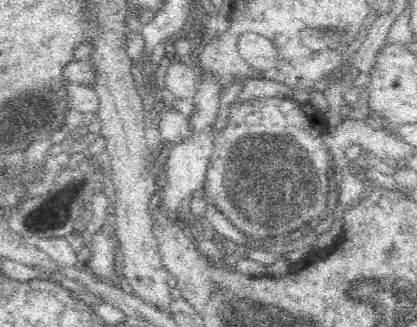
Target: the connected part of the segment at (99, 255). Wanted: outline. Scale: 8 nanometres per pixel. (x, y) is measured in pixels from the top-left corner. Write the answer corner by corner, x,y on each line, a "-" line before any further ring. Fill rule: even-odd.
102,232
92,233
91,257
86,266
102,280
116,282
119,279
119,265
116,261
118,243
114,237

